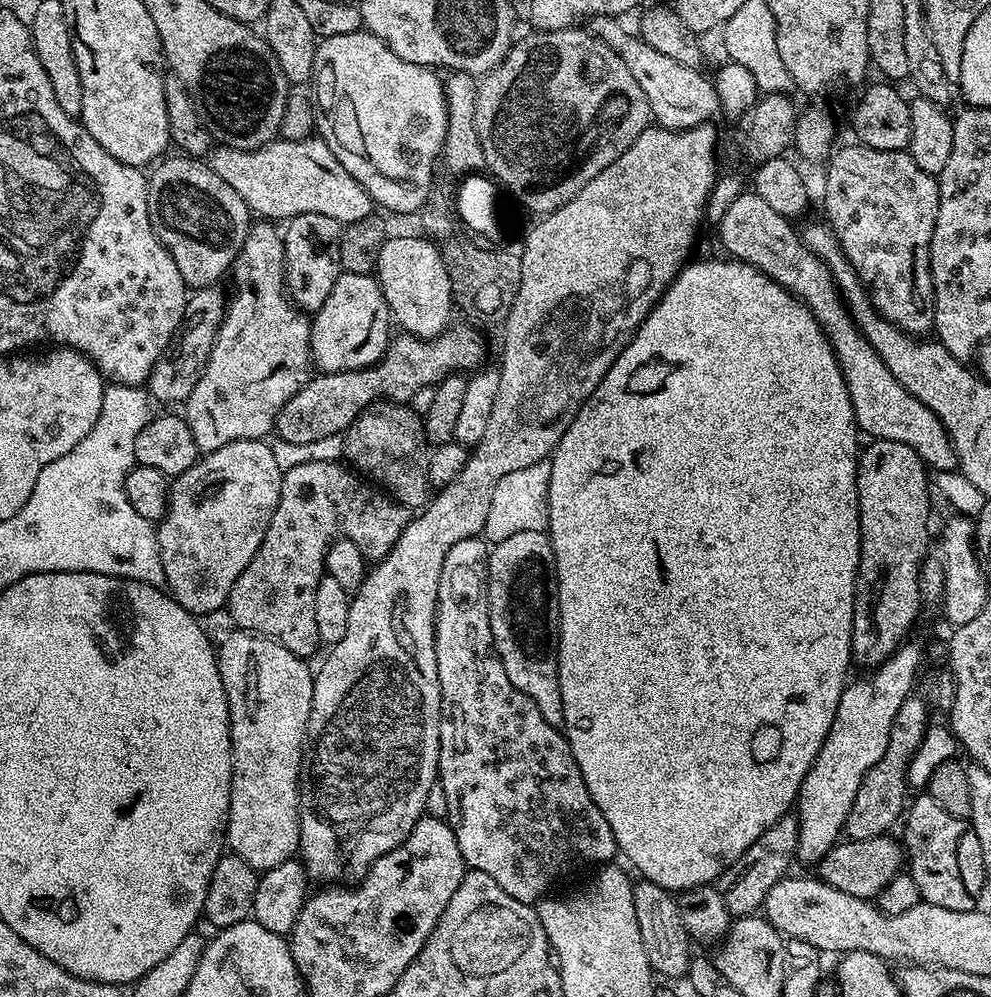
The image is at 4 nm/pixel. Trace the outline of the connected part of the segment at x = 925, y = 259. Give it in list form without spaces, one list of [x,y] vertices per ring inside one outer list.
[[[859,142],[851,143],[845,148],[837,147],[827,161],[828,177],[824,180],[826,222],[834,230],[857,278],[868,289],[868,296],[878,314],[902,331],[917,338],[923,337],[934,329],[930,242],[934,238],[934,226],[938,218],[940,185],[937,177],[926,174],[926,170],[918,170],[918,162],[914,162],[907,150],[874,150]]]

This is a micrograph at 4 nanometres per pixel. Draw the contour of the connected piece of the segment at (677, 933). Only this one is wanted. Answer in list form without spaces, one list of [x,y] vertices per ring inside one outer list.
[[[641,879],[633,887],[632,893],[634,894],[634,914],[638,914],[638,930],[642,938],[642,946],[646,950],[646,958],[650,962],[653,973],[657,977],[687,977],[688,964],[692,961],[694,948],[690,943],[686,926],[682,926],[677,897],[667,892],[662,886],[646,879]]]

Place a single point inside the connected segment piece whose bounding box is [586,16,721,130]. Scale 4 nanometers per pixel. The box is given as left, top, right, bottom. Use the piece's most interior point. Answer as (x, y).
(680, 97)

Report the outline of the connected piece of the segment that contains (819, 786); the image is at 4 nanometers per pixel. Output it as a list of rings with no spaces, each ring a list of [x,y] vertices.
[[[905,642],[896,649],[893,656],[887,656],[880,664],[871,669],[869,676],[861,680],[853,679],[847,685],[838,702],[838,710],[834,714],[834,722],[830,722],[830,734],[826,734],[826,742],[822,742],[822,750],[818,750],[818,758],[810,766],[806,778],[800,787],[800,795],[796,797],[794,815],[798,822],[798,844],[796,860],[799,863],[819,865],[824,855],[841,839],[844,823],[850,814],[850,806],[854,806],[854,798],[858,798],[858,786],[862,786],[862,778],[886,754],[886,742],[890,742],[890,726],[894,726],[894,714],[902,707],[907,696],[913,695],[912,683],[916,680],[916,671],[920,668],[922,648],[913,642]]]

